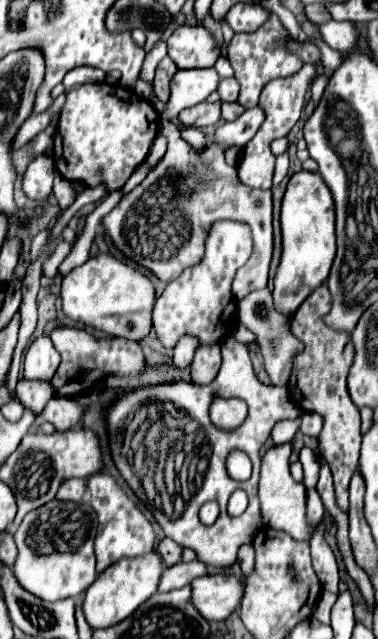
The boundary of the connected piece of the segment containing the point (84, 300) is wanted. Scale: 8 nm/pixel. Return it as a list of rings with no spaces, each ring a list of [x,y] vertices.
[[[97,254],[83,266],[73,268],[61,282],[63,312],[85,326],[101,330],[109,336],[141,342],[151,332],[151,312],[155,306],[155,286],[131,264],[111,256]]]

